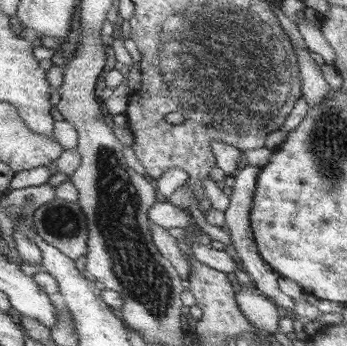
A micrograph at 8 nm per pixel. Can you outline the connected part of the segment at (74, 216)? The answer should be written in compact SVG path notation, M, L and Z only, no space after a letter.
M56 197L41 206L31 221L46 241L69 258L78 260L89 254L90 225L88 215L79 201Z

